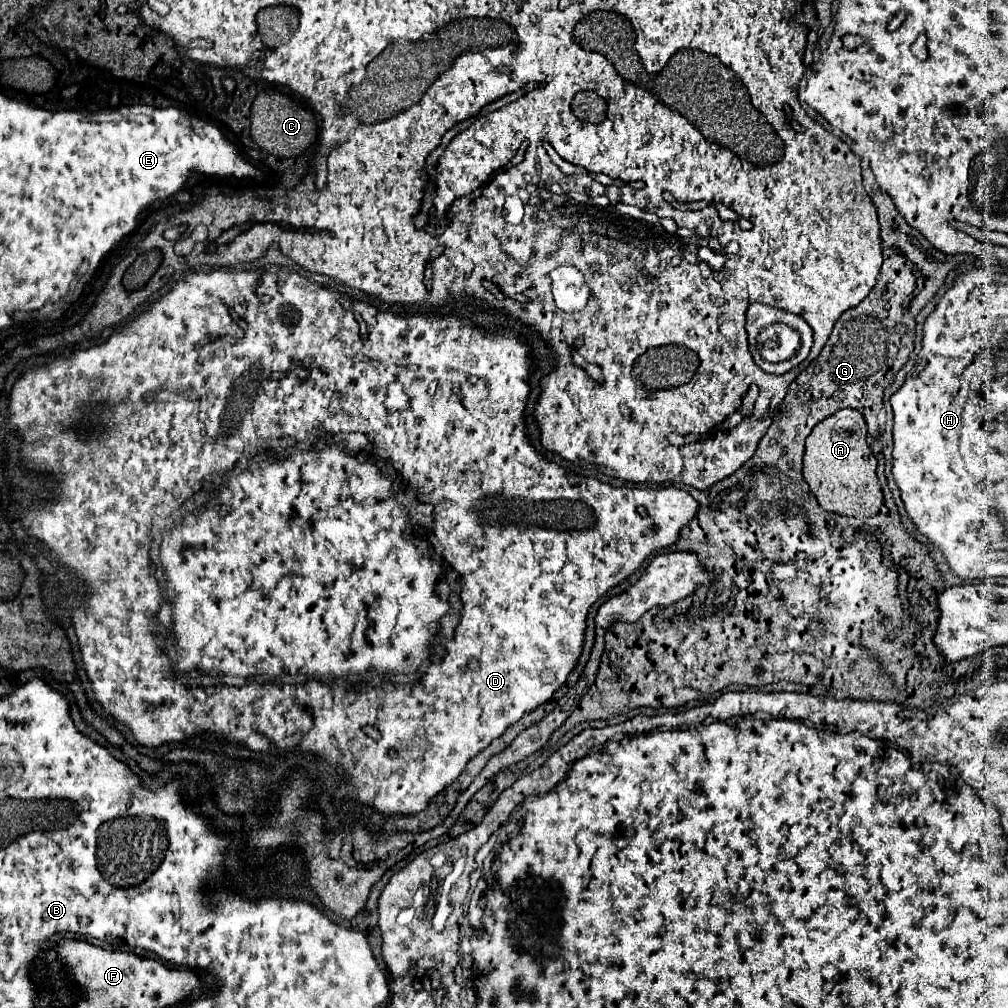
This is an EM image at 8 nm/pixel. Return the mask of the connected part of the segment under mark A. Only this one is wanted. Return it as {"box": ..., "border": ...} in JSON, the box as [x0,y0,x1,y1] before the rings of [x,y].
{"box":[802,408,884,518],"border":[[[844,408],[822,420],[812,430],[812,434],[806,438],[802,472],[810,492],[826,512],[856,518],[876,516],[880,512],[880,506],[884,504],[882,490],[862,490],[862,484],[866,484],[866,480],[870,480],[874,474],[872,466],[868,464],[870,454],[872,452],[866,442],[866,422],[858,410]]]}

